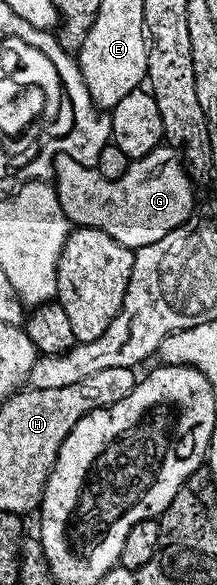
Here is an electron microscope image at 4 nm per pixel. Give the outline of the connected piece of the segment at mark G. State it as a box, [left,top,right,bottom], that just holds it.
[52,146,195,250]

